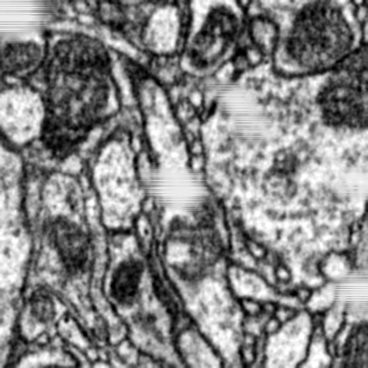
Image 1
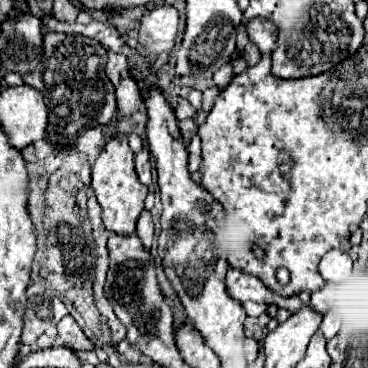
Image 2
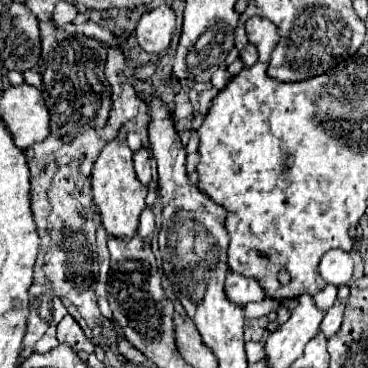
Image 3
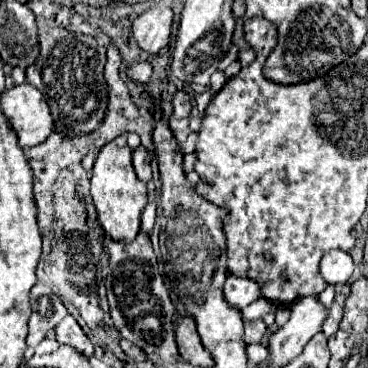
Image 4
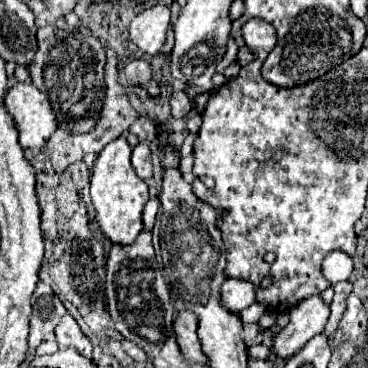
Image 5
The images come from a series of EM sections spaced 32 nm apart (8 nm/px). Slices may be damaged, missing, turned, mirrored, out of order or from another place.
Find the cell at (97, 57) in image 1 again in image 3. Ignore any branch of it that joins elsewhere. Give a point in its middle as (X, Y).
(71, 73)

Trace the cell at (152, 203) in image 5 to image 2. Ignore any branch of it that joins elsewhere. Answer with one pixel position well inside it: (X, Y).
(145, 226)

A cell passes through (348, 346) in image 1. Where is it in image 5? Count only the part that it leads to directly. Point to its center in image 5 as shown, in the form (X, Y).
(353, 367)

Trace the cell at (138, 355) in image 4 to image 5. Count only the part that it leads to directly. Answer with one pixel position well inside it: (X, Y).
(136, 353)

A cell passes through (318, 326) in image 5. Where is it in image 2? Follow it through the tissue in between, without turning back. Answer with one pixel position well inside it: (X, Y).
(286, 347)

